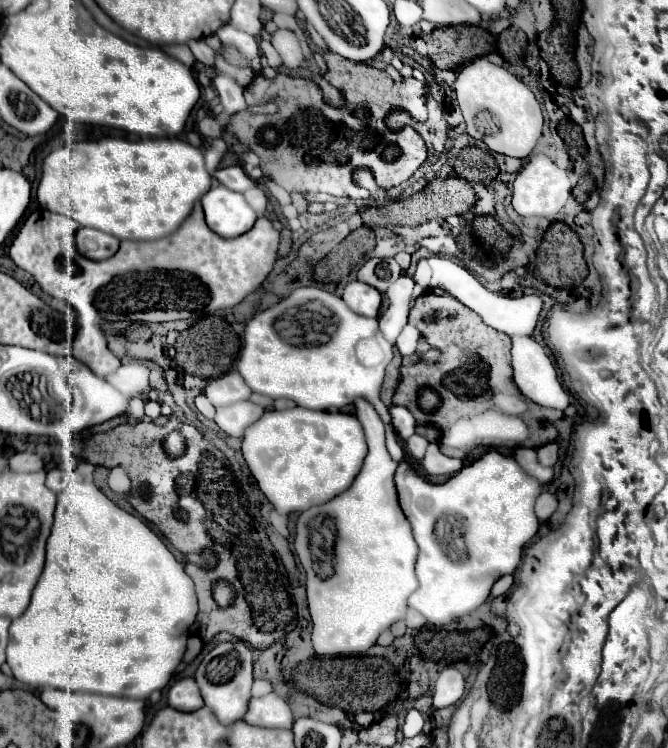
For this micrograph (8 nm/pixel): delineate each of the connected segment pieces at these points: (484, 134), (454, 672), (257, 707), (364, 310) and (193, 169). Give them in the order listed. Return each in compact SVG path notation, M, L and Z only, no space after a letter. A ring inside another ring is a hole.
M486 57L474 59L458 73L454 83L458 105L468 125L468 135L480 139L490 151L524 159L542 135L542 107L534 93L508 69L490 63Z
M444 669L434 685L434 707L440 709L440 707L450 707L450 705L456 705L462 695L464 695L464 689L466 689L466 681L464 681L464 675L458 671L458 669Z
M268 693L264 697L250 701L244 721L250 725L256 725L256 727L292 729L294 713L286 699L282 699L276 693Z
M352 281L344 287L342 299L348 303L348 307L364 317L378 317L380 305L382 305L382 293L376 291L376 287L362 283L362 281Z
M104 137L100 141L70 143L66 147L52 151L44 159L44 171L38 187L38 203L48 211L62 213L66 217L72 217L76 223L84 227L100 229L118 239L150 241L174 233L188 217L194 203L202 199L202 195L208 193L210 187L212 187L212 177L204 167L204 153L182 139L124 141L116 137Z

